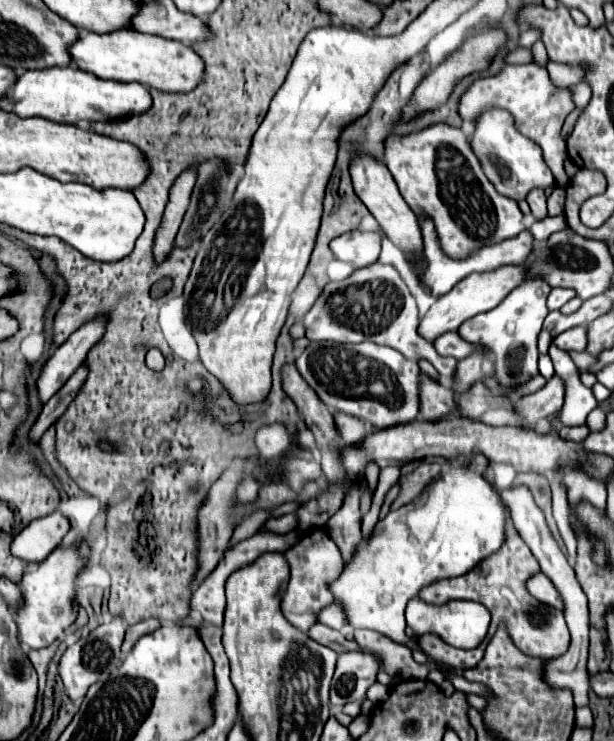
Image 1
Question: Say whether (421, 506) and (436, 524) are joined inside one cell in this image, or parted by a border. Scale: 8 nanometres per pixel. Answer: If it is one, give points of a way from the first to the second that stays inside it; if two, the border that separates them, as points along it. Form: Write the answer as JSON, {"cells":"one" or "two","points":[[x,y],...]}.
{"cells":"one","points":[[426,517]]}

